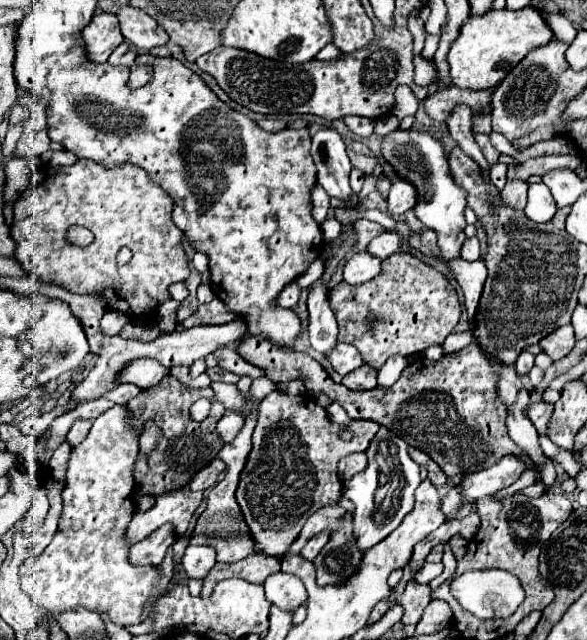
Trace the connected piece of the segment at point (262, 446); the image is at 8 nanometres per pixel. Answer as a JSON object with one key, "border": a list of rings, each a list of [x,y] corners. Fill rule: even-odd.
{"border":[[[273,391],[261,401],[249,397],[245,409],[257,411],[257,425],[253,431],[253,449],[241,471],[237,503],[257,547],[267,555],[279,557],[297,539],[311,513],[319,507],[335,505],[343,487],[337,473],[339,459],[355,451],[365,451],[379,431],[379,425],[369,419],[353,419],[347,425],[337,425],[313,397],[287,397],[281,391]],[[329,421],[333,425],[333,435],[329,435]],[[343,429],[353,433],[351,441],[341,439]]]}

